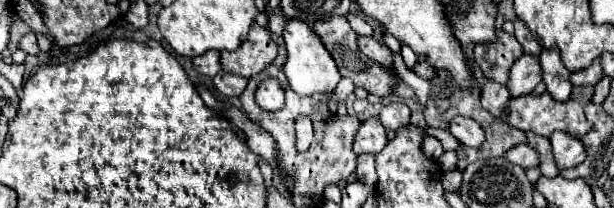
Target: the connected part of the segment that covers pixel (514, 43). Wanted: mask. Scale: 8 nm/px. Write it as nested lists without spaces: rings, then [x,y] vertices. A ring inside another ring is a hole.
[[[497,31],[497,41],[487,43],[485,57],[475,57],[475,63],[481,67],[487,79],[507,85],[511,65],[515,59],[519,59],[519,55],[523,55],[521,43],[507,31]]]

